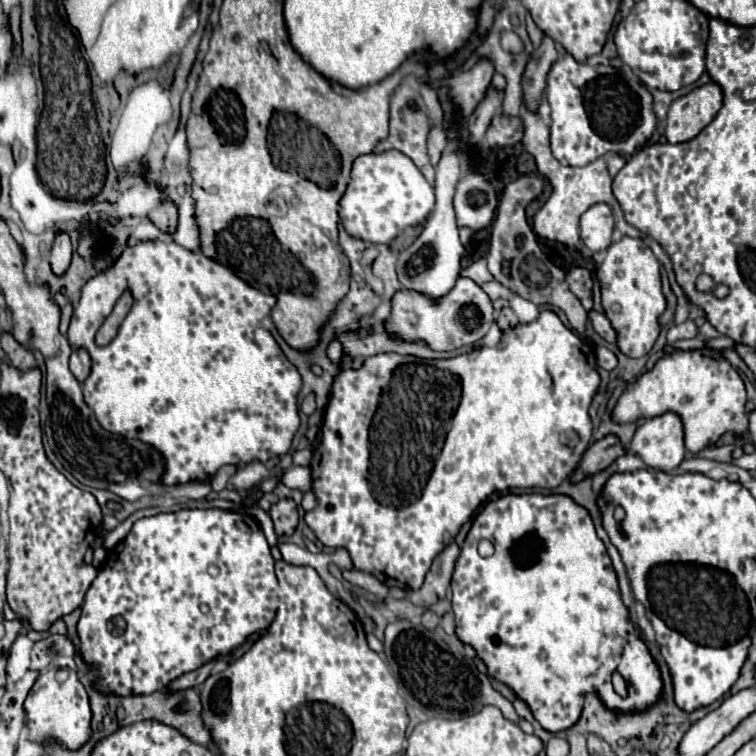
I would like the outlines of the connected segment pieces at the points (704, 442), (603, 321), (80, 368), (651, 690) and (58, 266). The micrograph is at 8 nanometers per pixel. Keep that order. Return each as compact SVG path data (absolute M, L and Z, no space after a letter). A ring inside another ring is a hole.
M675 350L655 362L651 370L635 382L627 382L611 418L615 424L637 424L643 418L655 418L663 412L675 412L683 420L685 448L693 454L715 444L725 432L743 434L749 418L745 414L745 384L737 370L721 356L719 350Z
M591 310L591 312L587 314L587 320L589 320L589 324L593 326L593 330L595 330L603 340L607 340L607 342L611 342L611 344L617 340L617 336L615 336L609 320L605 318L605 314Z
M83 348L73 350L71 360L69 360L69 368L71 368L73 376L75 376L79 382L83 382L83 380L89 376L89 372L91 372L91 358L89 358L89 354L87 354Z
M507 494L489 502L467 534L455 564L451 590L459 640L475 648L487 672L507 684L531 708L533 718L545 730L555 734L571 728L579 720L583 698L589 692L595 692L613 712L643 712L663 696L659 666L621 600L607 548L597 536L589 512L569 496ZM483 538L495 546L491 558L481 558L477 552L477 544ZM613 672L625 678L629 686L627 698L615 694L611 686Z
M57 232L53 246L51 246L51 254L49 254L49 262L55 274L63 274L71 262L71 254L73 254L73 246L69 240L67 232Z

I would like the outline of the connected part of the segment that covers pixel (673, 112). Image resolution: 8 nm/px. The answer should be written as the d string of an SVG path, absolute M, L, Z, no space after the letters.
M713 80L693 88L689 94L679 96L667 114L665 136L671 144L695 138L719 112L723 92Z

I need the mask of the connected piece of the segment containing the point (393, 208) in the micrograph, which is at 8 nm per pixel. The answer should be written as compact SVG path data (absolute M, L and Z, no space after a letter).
M399 150L355 158L347 192L339 200L339 218L349 236L371 244L389 244L403 228L427 222L435 208L433 186L409 156Z

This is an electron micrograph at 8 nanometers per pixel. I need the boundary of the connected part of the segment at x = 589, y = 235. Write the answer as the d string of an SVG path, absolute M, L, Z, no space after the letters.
M607 204L591 206L579 220L583 244L593 252L607 250L611 244L613 226L615 226L615 220Z

